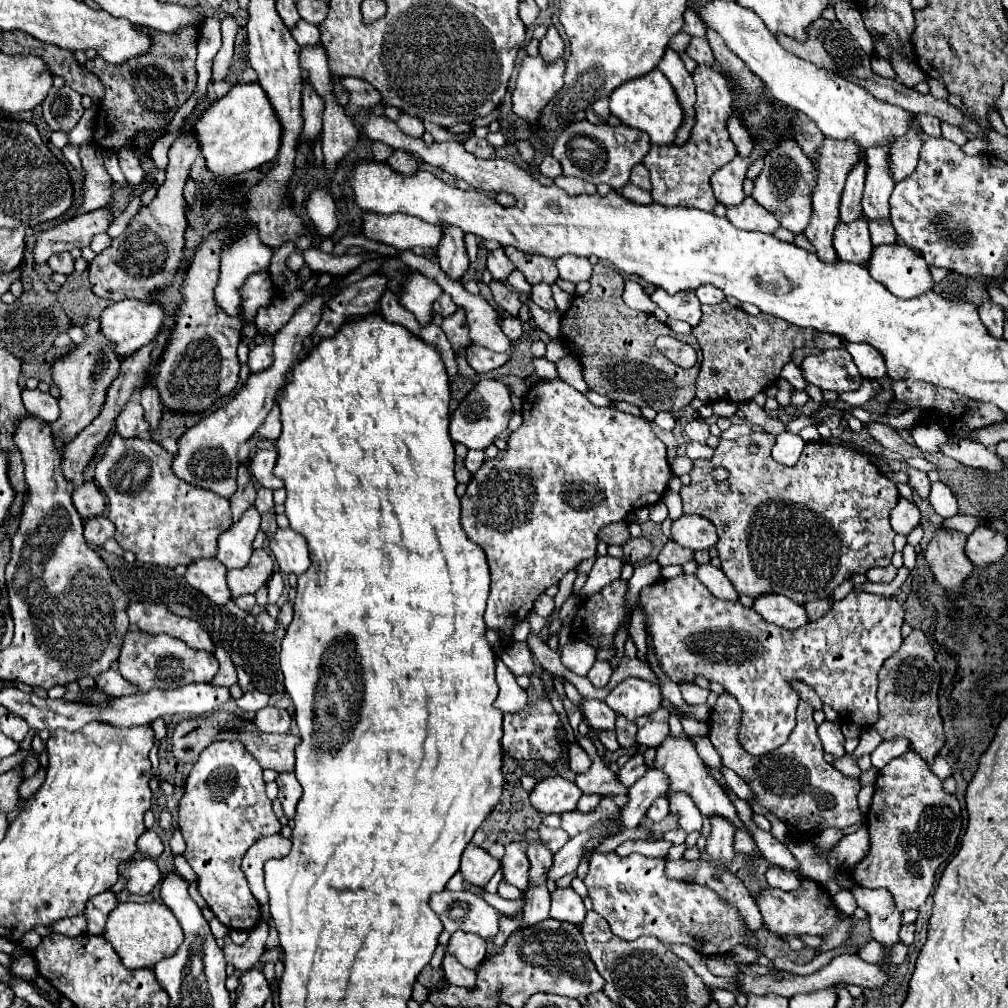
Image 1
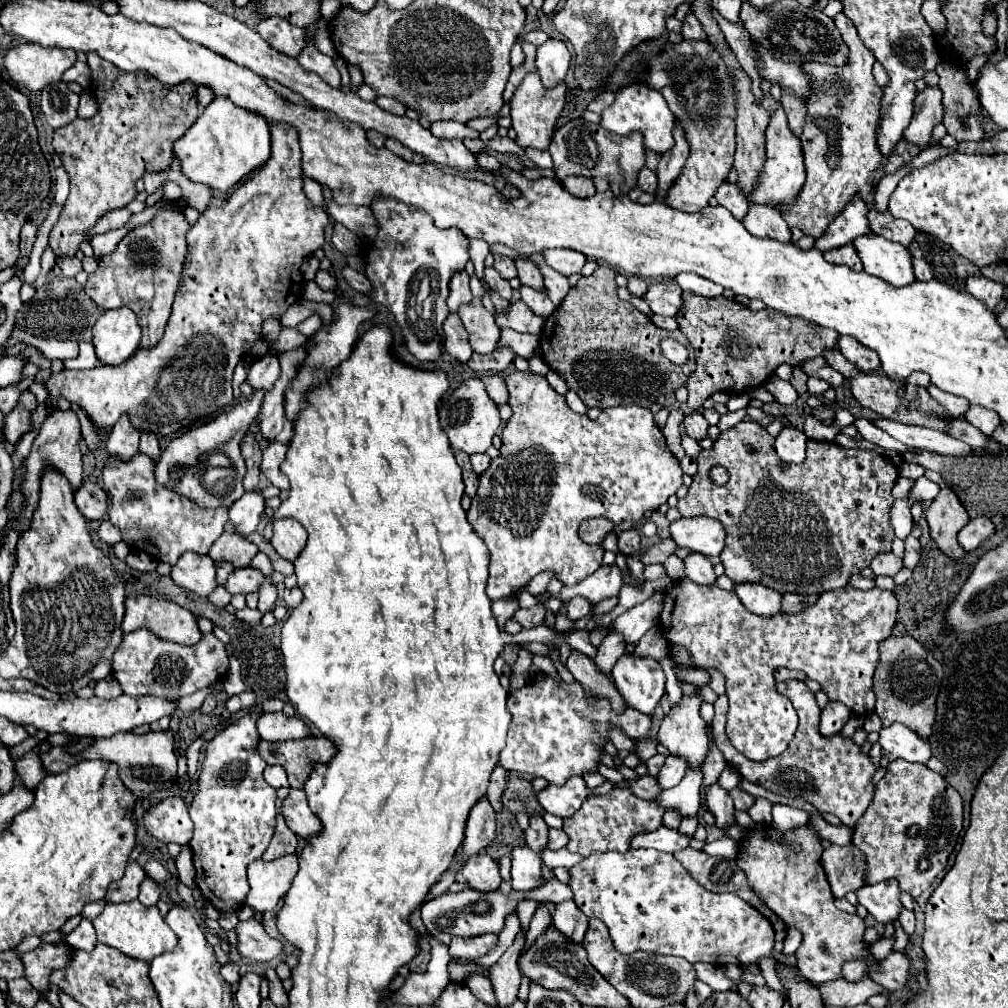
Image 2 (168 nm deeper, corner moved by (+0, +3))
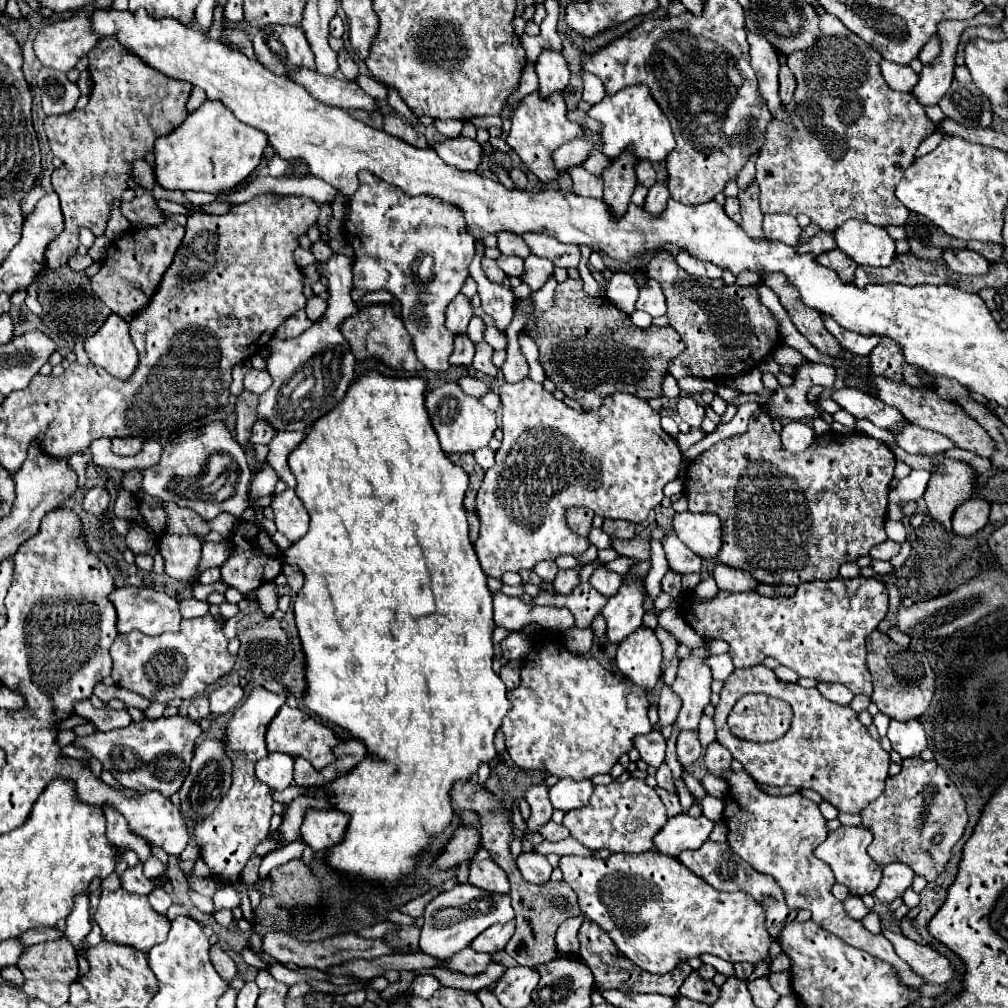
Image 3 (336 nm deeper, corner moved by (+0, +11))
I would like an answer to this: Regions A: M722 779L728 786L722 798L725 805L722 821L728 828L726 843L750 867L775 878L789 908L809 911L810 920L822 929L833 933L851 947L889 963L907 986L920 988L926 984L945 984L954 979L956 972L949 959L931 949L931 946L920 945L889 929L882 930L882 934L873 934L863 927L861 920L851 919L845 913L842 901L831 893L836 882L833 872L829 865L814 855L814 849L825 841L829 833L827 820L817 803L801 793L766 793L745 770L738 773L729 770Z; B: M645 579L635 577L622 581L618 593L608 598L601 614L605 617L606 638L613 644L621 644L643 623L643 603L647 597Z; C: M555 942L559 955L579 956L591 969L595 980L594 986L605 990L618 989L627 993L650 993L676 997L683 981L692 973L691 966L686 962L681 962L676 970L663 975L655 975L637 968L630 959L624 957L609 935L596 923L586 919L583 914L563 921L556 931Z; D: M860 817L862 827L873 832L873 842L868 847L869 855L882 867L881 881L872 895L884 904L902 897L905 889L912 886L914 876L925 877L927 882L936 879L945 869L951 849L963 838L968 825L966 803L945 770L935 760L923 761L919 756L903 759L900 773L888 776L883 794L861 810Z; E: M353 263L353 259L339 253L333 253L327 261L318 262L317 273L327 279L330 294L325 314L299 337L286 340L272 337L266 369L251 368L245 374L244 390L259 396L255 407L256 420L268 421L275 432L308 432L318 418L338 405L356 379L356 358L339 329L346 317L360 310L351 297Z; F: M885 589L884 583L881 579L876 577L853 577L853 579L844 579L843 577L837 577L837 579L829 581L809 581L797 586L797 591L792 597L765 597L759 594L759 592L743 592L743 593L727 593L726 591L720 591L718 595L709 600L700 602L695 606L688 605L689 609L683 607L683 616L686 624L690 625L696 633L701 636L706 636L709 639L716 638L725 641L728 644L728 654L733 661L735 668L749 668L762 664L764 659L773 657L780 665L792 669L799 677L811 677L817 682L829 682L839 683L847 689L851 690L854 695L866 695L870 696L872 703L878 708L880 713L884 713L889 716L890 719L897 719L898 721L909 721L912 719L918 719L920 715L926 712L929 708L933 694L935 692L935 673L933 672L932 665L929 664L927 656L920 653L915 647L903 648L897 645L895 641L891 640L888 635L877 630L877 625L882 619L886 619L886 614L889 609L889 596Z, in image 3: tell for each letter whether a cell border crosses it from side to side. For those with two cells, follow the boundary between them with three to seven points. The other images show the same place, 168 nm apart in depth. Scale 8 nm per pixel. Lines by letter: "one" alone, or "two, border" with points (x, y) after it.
A: two, border (881, 934), (890, 942), (896, 953), (926, 983)
B: one
C: two, border (585, 917), (577, 929), (579, 955)
D: two, border (882, 868), (889, 862), (899, 861), (906, 864), (916, 875)
E: two, border (266, 369), (270, 376), (271, 384), (259, 396)
F: two, border (876, 630), (874, 629), (865, 638), (865, 662), (873, 689), (870, 696)

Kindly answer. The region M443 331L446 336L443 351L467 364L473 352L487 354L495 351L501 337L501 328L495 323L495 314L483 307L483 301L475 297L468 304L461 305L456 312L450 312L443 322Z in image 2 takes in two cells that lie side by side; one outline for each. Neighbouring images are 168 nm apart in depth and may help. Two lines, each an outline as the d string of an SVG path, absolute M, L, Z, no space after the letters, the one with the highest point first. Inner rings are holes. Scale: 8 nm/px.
M479 297L461 305L456 312L468 333L473 352L487 354L498 348L502 330L495 323L495 314L483 307Z
M457 312L449 313L443 322L443 331L446 336L443 351L457 361L467 364L472 357L473 348L469 344L468 333Z

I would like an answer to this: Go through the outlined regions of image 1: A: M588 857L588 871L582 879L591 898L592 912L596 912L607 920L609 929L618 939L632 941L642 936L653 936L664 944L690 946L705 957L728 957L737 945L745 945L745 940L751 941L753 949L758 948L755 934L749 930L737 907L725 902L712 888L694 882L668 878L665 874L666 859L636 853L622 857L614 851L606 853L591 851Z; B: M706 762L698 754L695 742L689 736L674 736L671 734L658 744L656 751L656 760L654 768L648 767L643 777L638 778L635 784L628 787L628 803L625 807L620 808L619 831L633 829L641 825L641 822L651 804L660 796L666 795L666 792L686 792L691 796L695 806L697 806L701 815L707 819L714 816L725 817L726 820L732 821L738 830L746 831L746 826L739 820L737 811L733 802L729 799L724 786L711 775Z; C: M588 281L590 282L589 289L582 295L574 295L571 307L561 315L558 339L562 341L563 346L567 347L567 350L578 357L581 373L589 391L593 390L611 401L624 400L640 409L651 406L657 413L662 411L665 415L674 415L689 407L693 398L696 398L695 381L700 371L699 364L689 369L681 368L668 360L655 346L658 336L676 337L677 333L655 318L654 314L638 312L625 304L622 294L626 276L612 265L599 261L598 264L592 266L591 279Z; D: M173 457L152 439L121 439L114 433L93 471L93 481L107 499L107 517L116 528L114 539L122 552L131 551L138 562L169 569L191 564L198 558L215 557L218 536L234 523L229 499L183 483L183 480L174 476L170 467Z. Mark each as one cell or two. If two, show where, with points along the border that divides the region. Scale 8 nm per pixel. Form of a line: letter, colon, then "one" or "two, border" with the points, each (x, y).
A: one
B: two, border (654, 768), (662, 771), (668, 778), (669, 790)
C: one
D: one

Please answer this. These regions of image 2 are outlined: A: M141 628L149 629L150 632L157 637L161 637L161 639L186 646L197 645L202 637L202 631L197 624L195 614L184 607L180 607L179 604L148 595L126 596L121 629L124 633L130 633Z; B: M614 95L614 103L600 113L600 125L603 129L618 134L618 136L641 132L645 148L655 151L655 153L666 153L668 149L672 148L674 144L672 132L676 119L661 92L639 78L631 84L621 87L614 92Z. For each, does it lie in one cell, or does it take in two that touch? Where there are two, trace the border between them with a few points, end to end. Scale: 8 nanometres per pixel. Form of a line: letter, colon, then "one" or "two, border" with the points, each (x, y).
A: one
B: one

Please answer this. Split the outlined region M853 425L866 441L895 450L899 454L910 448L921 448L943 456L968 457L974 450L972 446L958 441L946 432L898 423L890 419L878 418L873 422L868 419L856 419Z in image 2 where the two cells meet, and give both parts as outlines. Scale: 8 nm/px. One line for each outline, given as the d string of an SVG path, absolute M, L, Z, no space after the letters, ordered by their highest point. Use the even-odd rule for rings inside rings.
M878 418L872 423L910 448L921 448L939 455L953 457L968 457L974 450L972 446L958 441L946 432L937 432L933 429L898 423L898 421L885 418Z
M856 419L856 421L853 422L853 425L855 425L863 439L870 441L870 443L874 443L874 445L879 445L885 449L895 450L899 454L910 449L910 447L901 443L901 441L897 441L897 439L891 437L891 435L883 431L883 429L876 427L871 421L868 421L868 419Z

